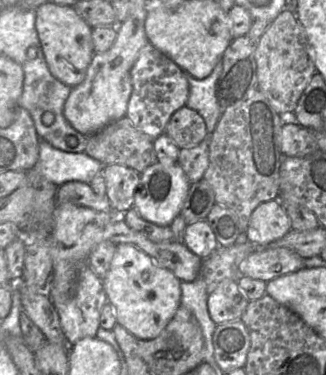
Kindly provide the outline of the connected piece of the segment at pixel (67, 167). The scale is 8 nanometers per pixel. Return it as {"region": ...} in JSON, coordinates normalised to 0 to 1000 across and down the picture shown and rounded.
{"region":[[[120,371],[120,427],[101,451],[126,472],[184,496],[209,483],[276,491],[294,464],[316,459],[319,440],[261,405],[196,405]]]}

